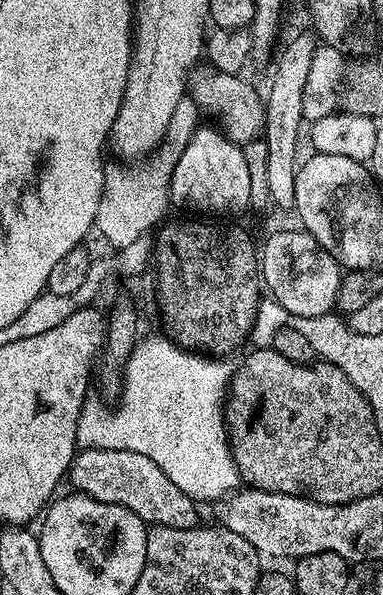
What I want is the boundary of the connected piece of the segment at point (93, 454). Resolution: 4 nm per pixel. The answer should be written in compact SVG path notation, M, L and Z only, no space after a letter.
M84 449L76 452L69 470L69 485L70 481L72 485L70 488L74 492L81 493L84 497L97 499L101 503L125 507L129 511L133 511L133 515L140 517L148 526L164 525L178 529L196 528L196 502L192 501L189 495L185 495L185 491L181 491L181 487L177 487L177 483L173 483L173 479L169 479L169 475L165 475L161 471L161 467L157 467L157 463L153 463L153 459L149 459L146 455L137 455L137 451Z

